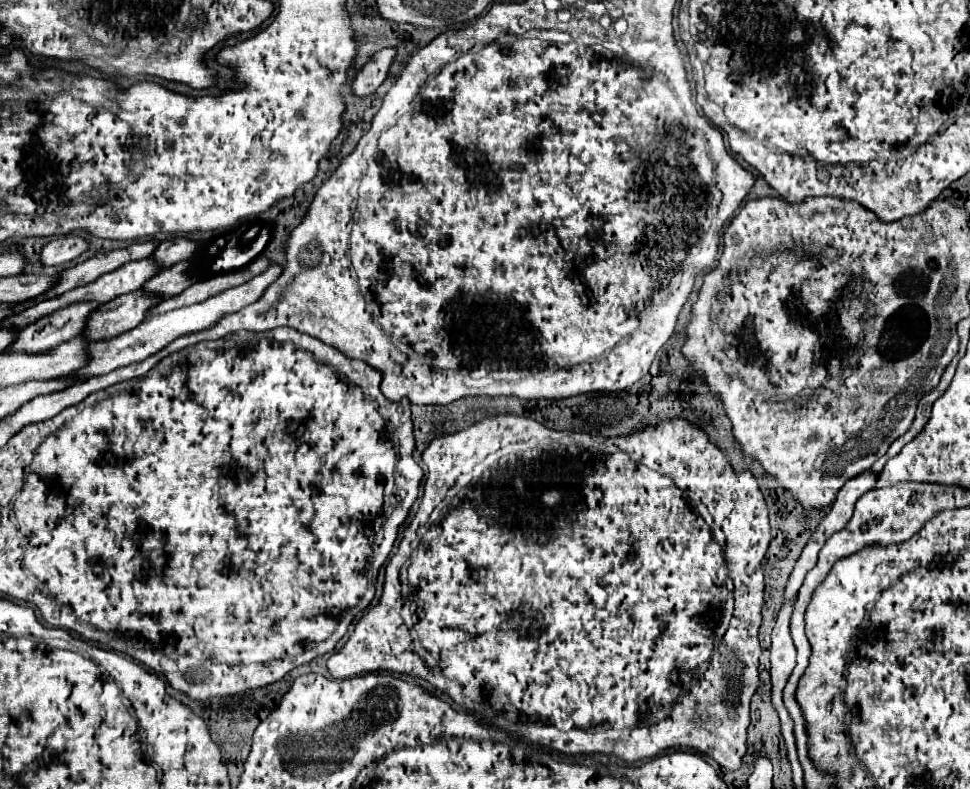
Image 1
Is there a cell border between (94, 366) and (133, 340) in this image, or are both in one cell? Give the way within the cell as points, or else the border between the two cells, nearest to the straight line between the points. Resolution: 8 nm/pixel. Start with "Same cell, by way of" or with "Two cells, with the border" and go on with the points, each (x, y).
Same cell, by way of (97, 366), (112, 347)

